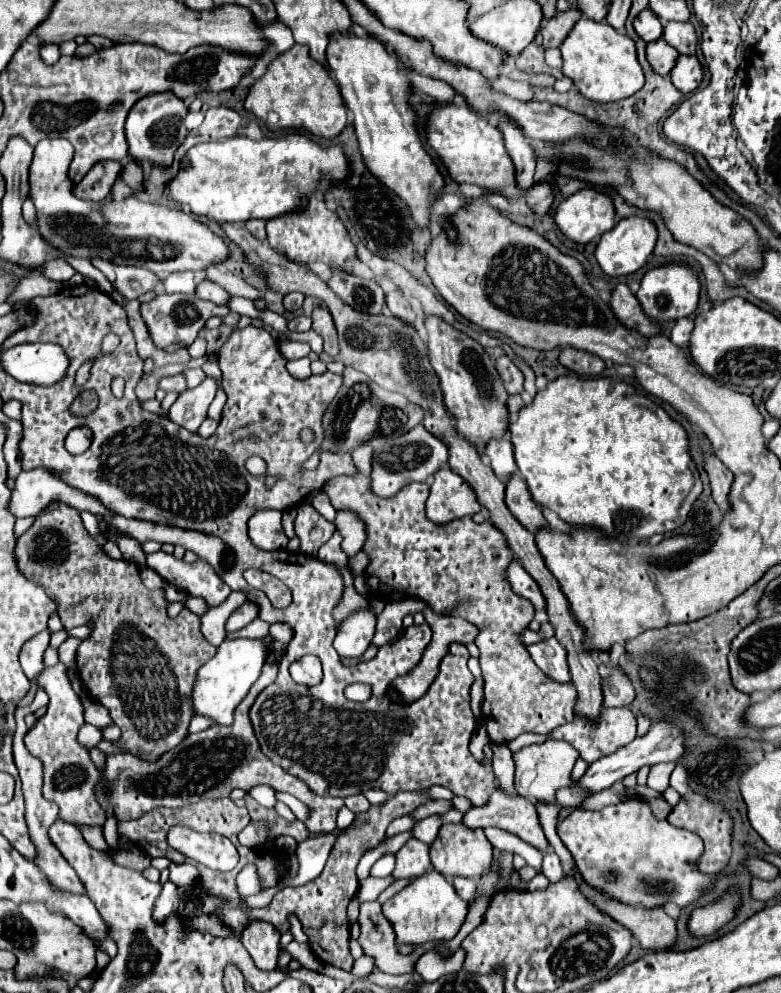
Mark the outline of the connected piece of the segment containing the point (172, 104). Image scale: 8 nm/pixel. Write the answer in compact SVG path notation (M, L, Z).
M159 92L153 96L141 98L129 112L125 122L125 136L129 142L129 154L137 160L149 158L157 164L171 164L175 150L187 136L185 128L185 116L189 114L189 106L179 96L173 96L173 92Z

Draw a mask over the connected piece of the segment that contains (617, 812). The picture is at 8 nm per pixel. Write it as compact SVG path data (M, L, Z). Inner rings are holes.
M629 798L625 802L605 806L601 810L575 810L558 824L557 834L573 854L575 864L587 884L601 888L615 900L621 900L631 906L641 904L645 908L655 908L667 902L687 906L689 902L699 898L707 884L713 880L713 876L701 874L697 870L697 856L701 856L703 852L701 838L689 830L671 826L667 820L657 820L651 814L649 806L639 798Z

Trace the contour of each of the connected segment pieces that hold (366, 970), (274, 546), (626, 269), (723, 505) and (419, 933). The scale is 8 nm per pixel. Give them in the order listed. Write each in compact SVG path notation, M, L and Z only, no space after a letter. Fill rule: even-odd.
M362 956L354 962L351 972L355 976L364 977L369 974L374 968L374 959L369 956Z
M257 510L249 518L249 536L261 550L283 550L289 542L281 530L279 510Z
M627 216L621 218L611 232L605 232L605 236L601 236L595 250L595 258L607 276L627 276L645 266L647 258L653 254L655 242L657 242L657 226L653 220L643 216Z
M711 454L707 456L705 470L709 474L709 484L711 484L713 500L717 502L721 512L727 514L729 512L729 488L733 484L733 474L725 468L725 464L719 458L715 458Z
M437 870L425 872L425 876L415 878L409 886L405 886L401 892L397 892L393 898L389 898L383 904L383 914L391 922L397 942L407 944L423 944L431 940L449 940L453 938L465 916L467 916L467 902L453 892L453 884L441 876Z

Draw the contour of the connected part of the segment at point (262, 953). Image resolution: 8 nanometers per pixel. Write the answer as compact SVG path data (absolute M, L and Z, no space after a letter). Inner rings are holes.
M249 920L241 932L241 942L261 970L273 970L279 956L279 932L271 922Z

